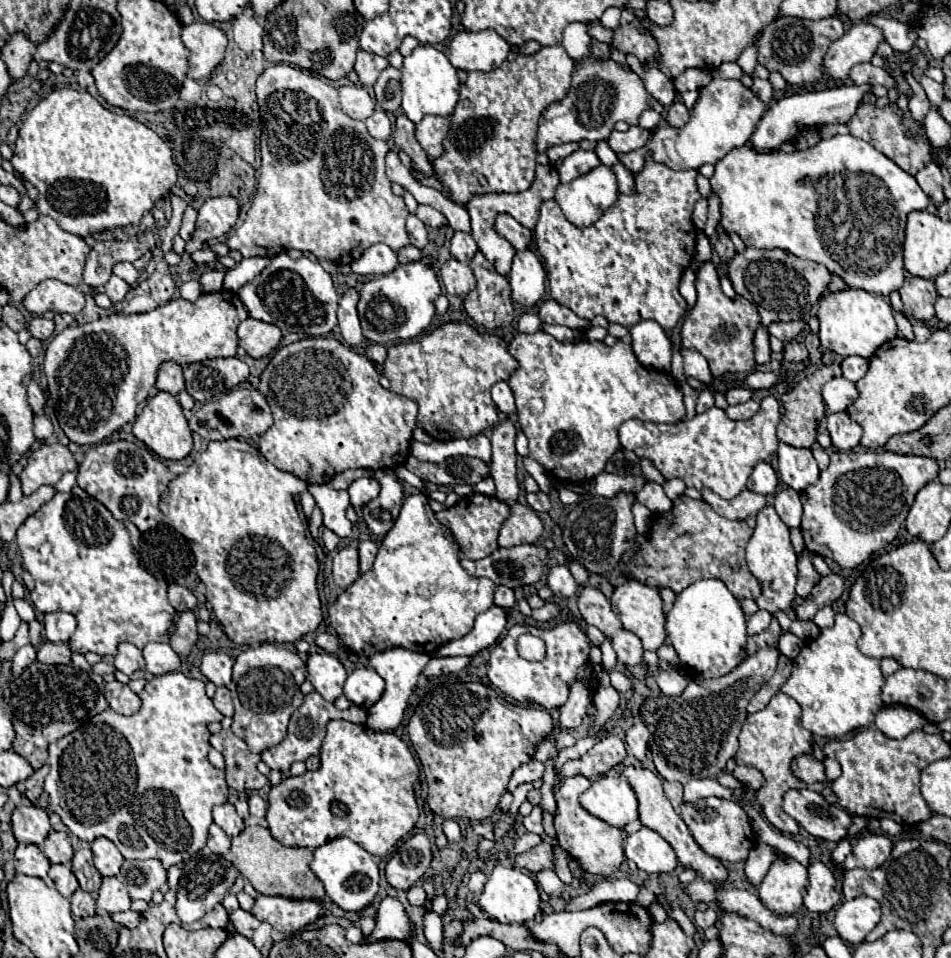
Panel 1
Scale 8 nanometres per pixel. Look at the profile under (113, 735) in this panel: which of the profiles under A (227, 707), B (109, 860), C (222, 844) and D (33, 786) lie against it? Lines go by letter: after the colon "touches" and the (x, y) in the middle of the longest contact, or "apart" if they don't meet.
A: touches (217, 708)
B: touches (112, 842)
C: touches (208, 834)
D: touches (45, 777)

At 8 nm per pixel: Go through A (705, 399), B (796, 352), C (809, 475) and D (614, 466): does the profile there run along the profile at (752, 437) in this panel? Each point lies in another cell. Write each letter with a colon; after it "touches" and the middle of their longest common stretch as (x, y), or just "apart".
A: touches (705, 410)
B: apart
C: touches (777, 452)
D: touches (631, 451)

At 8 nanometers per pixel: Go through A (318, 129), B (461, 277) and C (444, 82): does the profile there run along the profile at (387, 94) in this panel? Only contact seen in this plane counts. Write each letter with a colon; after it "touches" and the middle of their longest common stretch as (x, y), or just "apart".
A: apart
B: apart
C: touches (401, 88)

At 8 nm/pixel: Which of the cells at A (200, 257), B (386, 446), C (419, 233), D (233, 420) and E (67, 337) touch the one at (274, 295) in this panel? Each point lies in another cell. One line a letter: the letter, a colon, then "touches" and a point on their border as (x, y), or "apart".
A: apart
B: touches (315, 336)
C: apart
D: apart
E: touches (243, 304)

